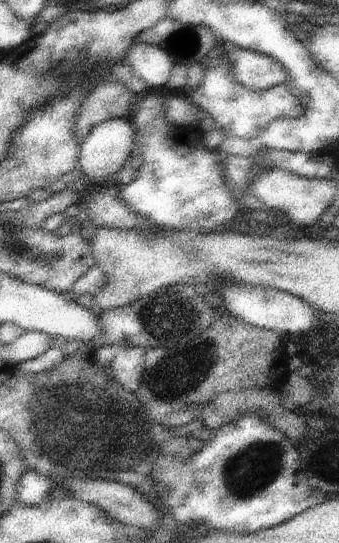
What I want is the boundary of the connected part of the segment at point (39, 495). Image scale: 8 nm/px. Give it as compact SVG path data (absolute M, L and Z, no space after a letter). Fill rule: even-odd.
M27 470L17 484L17 500L25 505L39 505L52 497L57 484L50 476L39 476L35 470Z

